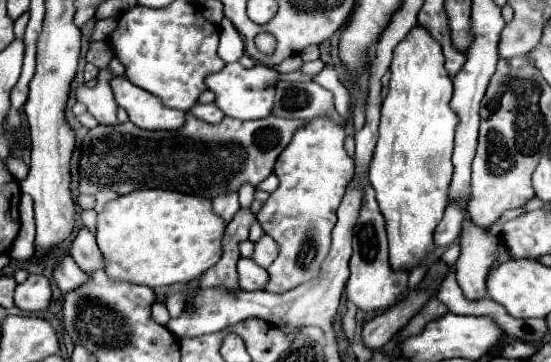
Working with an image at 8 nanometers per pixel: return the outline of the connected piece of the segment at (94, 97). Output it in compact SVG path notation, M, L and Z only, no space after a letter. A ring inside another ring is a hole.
M109 68L101 69L97 76L97 84L93 89L81 83L75 91L77 101L87 107L87 111L101 123L101 125L115 125L117 123L117 103L111 95L109 81L113 78Z

